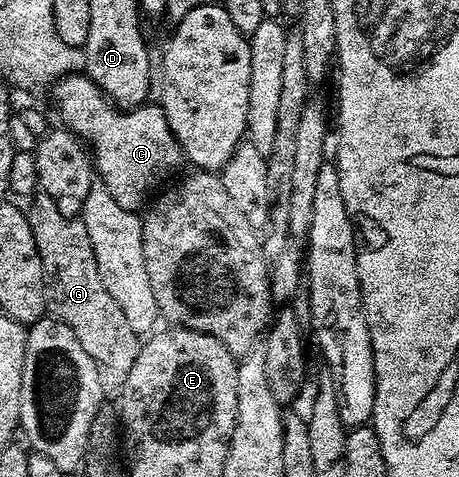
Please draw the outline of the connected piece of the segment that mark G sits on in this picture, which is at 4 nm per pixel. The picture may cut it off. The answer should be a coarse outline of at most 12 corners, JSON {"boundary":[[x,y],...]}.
{"boundary":[[26,206],[47,309],[119,395],[141,335],[102,284],[84,219]]}

